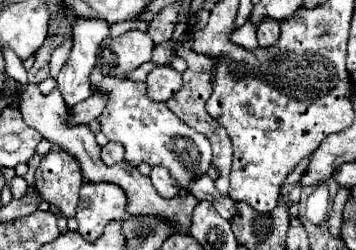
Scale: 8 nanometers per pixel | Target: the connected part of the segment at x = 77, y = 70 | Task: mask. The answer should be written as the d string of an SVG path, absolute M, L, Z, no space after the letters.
M77 18L73 24L73 50L63 70L57 76L57 86L63 94L67 106L79 104L93 94L93 84L89 80L97 50L101 42L109 36L109 24L101 18Z

